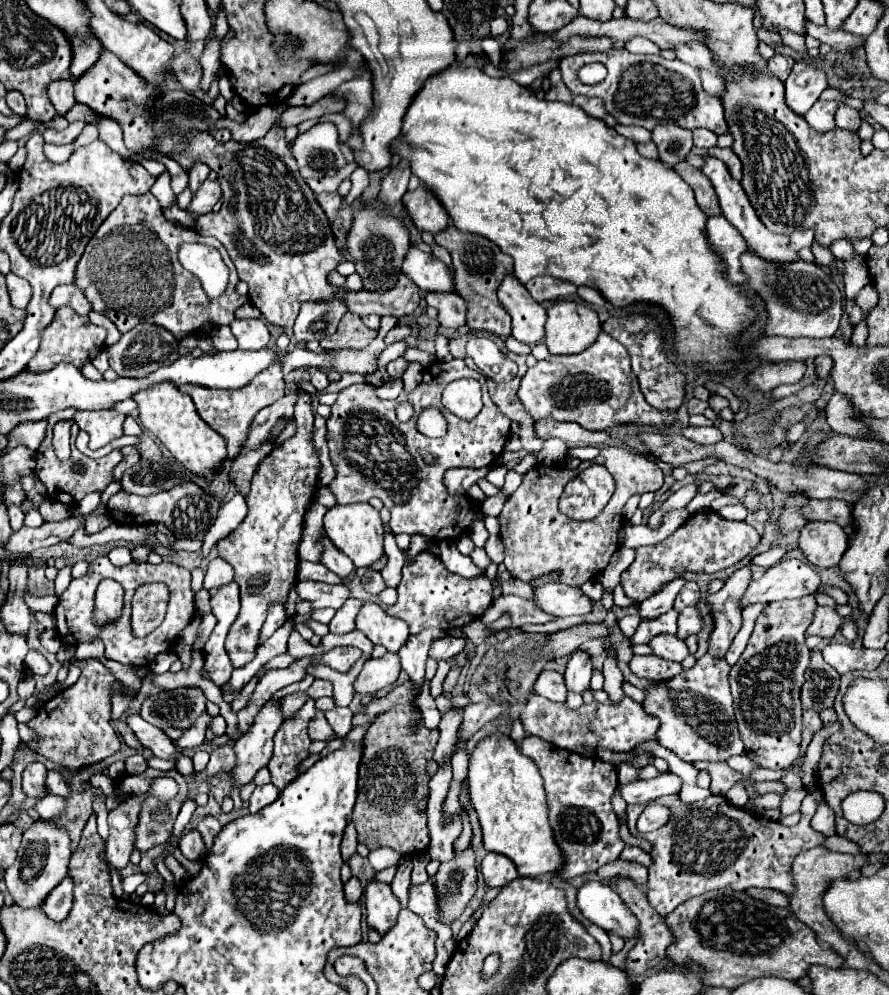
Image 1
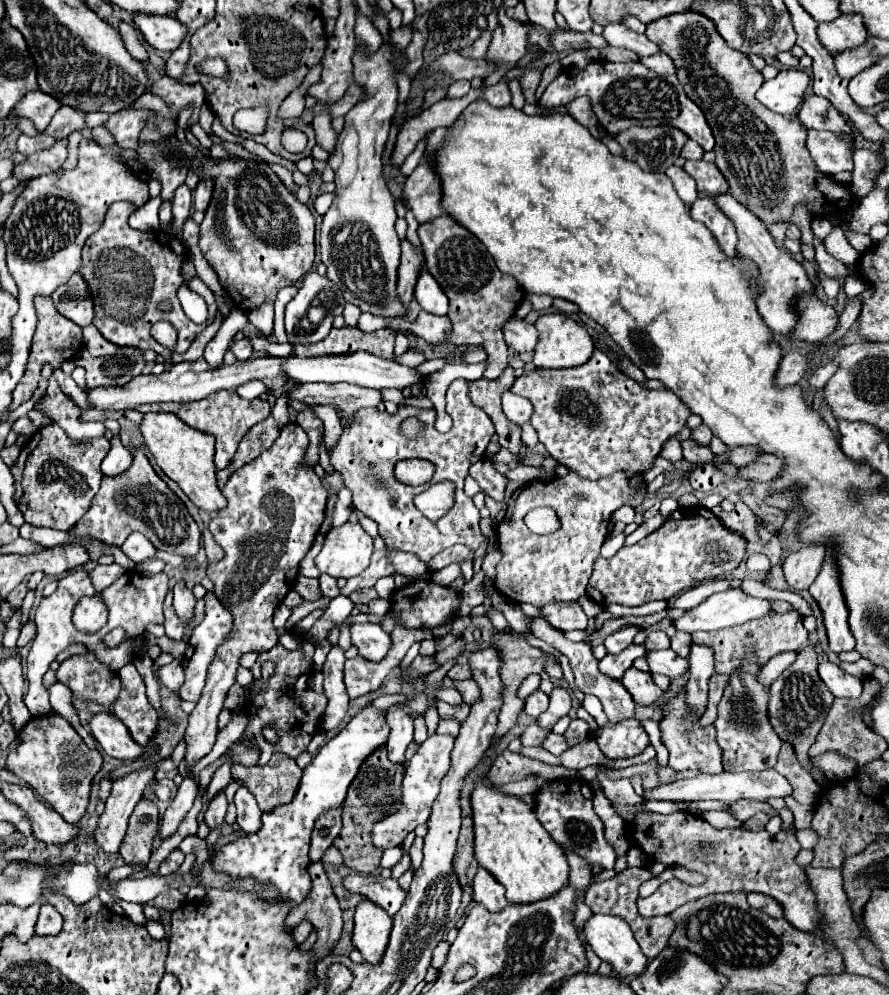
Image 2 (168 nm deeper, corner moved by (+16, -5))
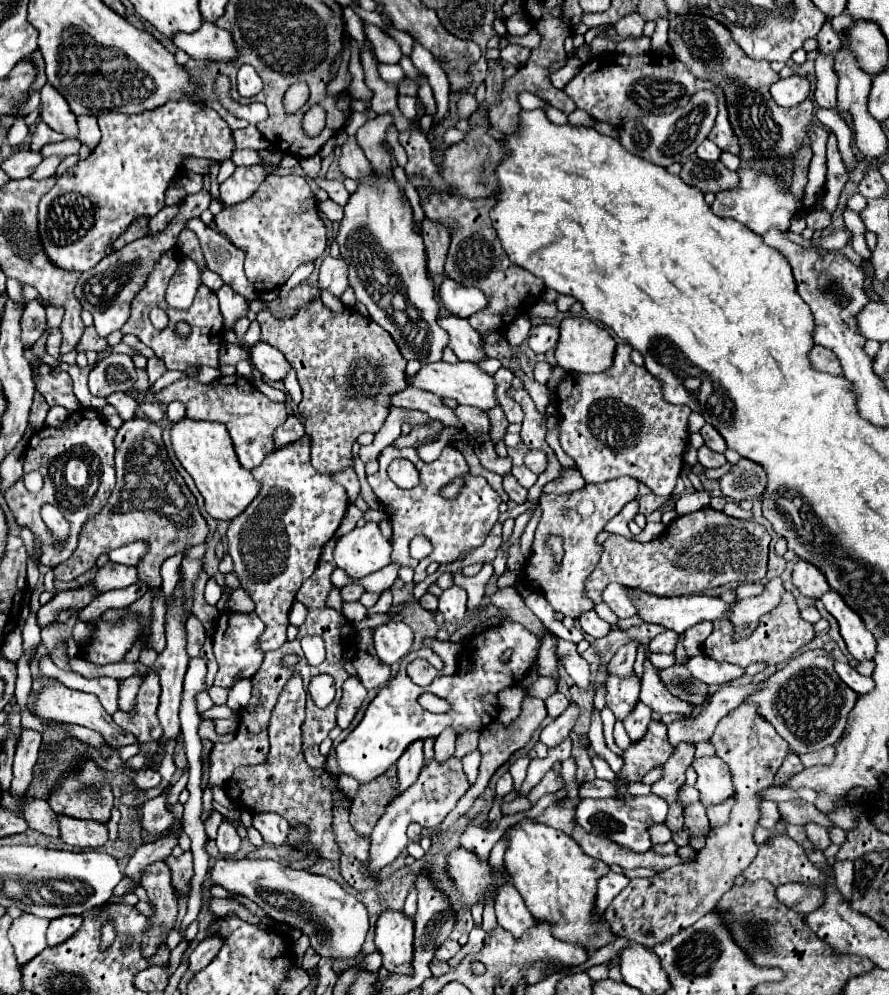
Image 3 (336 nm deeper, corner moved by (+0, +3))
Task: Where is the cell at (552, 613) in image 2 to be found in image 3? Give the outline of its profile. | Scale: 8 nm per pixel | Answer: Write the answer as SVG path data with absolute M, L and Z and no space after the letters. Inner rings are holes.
M594 609L582 613L582 615L578 617L578 623L580 623L580 627L582 627L584 633L588 633L590 637L596 637L596 639L608 635L608 631L610 631L610 625L608 625L604 619L600 619Z

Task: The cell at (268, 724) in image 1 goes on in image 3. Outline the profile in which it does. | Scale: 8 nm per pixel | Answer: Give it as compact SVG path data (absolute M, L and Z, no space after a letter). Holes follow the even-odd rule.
M224 817L222 819L222 825L220 825L218 837L216 837L216 845L218 845L222 857L234 855L240 849L240 835L236 833L234 821L230 817Z

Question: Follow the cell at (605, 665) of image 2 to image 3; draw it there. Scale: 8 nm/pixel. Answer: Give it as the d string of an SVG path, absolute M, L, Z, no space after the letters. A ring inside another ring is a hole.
M634 671L626 679L620 679L618 675L610 675L606 681L606 687L608 687L606 705L614 711L618 719L624 719L638 701L640 677Z

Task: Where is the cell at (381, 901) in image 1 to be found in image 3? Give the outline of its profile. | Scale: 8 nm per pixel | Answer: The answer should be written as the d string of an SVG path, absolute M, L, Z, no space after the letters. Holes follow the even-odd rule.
M384 911L376 921L374 943L382 955L382 965L392 973L412 973L414 921L402 911Z

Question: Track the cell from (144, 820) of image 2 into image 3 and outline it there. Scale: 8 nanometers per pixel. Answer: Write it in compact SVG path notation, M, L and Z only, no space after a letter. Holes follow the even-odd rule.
M166 861L150 863L144 869L144 875L140 877L140 885L146 889L148 899L150 899L152 907L154 907L154 915L150 917L152 927L150 927L150 931L142 939L144 955L152 957L156 947L162 941L166 941L166 935L174 927L176 915L178 915L176 895L174 895L172 877L170 877Z

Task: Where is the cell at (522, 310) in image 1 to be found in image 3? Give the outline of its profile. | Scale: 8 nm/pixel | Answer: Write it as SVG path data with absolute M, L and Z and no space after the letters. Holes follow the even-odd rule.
M550 323L536 325L530 331L530 339L528 339L530 349L536 351L536 353L546 353L546 351L554 349L556 341L558 341L558 327L550 325Z

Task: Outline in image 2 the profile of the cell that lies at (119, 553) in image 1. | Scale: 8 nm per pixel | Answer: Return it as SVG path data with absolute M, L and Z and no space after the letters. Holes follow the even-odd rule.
M112 563L112 565L96 565L92 571L90 571L90 579L92 579L92 585L94 589L106 589L110 587L120 575L124 575L126 569L120 567L118 563Z

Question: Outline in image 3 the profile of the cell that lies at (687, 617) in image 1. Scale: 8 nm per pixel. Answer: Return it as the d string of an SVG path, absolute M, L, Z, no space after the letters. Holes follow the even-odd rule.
M662 631L660 635L656 635L650 641L648 649L650 651L656 651L656 653L674 653L678 639L680 639L680 635L676 635L674 631Z

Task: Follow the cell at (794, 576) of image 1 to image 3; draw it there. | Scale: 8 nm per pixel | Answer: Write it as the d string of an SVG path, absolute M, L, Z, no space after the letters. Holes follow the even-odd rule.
M630 591L632 597L636 597L638 615L646 623L658 623L666 629L672 629L676 633L684 633L688 627L700 623L700 621L716 621L716 619L728 619L728 611L732 611L732 603L722 601L716 595L688 595L688 597L656 597L648 595L644 591Z

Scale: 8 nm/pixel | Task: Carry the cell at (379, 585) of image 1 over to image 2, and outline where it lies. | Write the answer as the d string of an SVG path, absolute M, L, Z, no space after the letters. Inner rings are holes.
M360 589L360 591L356 591L356 593L352 593L350 595L350 599L356 603L356 605L368 605L372 599L376 599L378 597L378 593L376 593L376 589Z

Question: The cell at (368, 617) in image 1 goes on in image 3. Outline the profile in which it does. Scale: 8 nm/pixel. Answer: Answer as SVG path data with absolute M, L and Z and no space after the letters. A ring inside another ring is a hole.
M392 621L374 629L374 649L380 661L392 665L400 661L412 647L412 629L404 621Z

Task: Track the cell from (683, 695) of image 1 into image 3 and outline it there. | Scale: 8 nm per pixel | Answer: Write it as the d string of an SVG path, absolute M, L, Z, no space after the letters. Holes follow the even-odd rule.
M698 757L692 761L692 767L698 773L696 789L702 793L704 807L732 797L732 775L720 757Z

